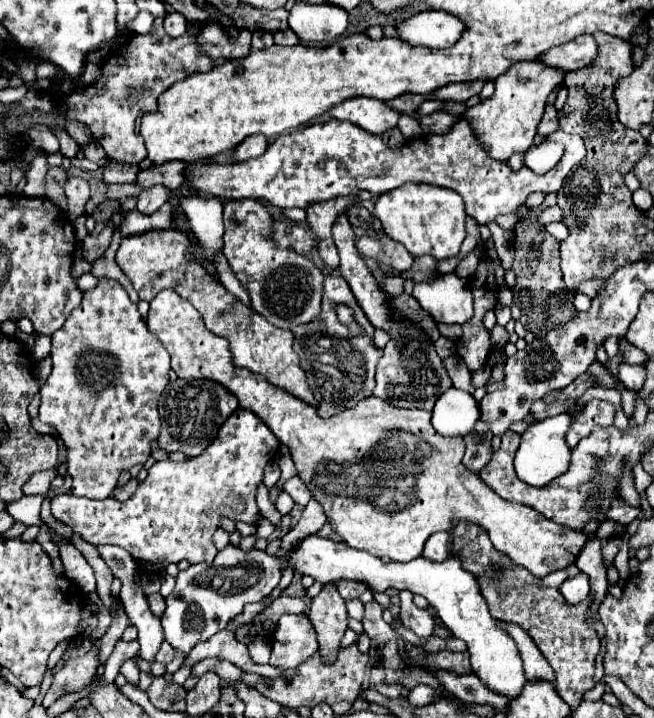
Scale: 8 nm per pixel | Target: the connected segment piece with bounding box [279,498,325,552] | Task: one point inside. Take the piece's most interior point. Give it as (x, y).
(312, 520)

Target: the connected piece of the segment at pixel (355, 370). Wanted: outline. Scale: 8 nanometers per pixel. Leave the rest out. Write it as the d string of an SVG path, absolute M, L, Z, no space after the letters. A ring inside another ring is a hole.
M325 278L325 292L323 292L323 310L319 320L305 324L305 326L293 326L291 332L295 336L293 350L301 358L301 368L307 372L309 386L317 398L317 410L319 416L331 418L337 412L355 406L359 400L371 396L375 386L375 366L379 358L383 356L381 348L375 348L369 336L351 336L349 330L337 320L335 304L347 304L353 310L359 308L359 304L353 298L351 288L343 278Z

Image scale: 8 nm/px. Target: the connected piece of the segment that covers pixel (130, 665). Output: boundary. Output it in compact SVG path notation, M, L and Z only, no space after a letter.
M133 658L123 662L123 666L121 666L121 674L127 678L127 682L133 682L133 684L139 682L139 668L137 668L137 664L135 664Z

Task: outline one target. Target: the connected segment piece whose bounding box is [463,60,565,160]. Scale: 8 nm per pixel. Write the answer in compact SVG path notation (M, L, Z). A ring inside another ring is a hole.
M517 62L505 74L495 80L495 94L487 100L481 100L477 106L467 108L463 112L465 118L475 128L479 142L485 146L491 158L509 160L515 152L525 152L535 142L537 126L547 106L549 94L563 84L561 70L553 70L551 66L541 66L541 62Z

